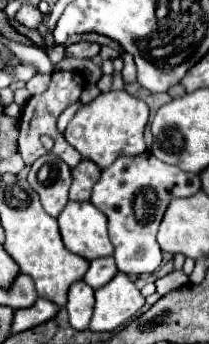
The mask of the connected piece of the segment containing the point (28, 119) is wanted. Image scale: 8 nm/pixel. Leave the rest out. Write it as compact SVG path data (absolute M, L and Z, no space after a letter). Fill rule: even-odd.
M55 71L53 75L51 75L51 83L49 83L49 89L43 93L43 95L33 95L25 105L23 105L23 113L21 113L21 123L19 123L19 127L21 127L21 135L19 135L19 155L21 155L21 159L25 161L25 165L31 165L37 157L41 157L41 155L45 155L45 153L53 153L53 155L57 155L59 159L63 159L71 169L73 167L77 167L77 163L81 161L81 155L65 141L65 137L57 131L57 119L59 119L59 115L67 109L67 105L71 105L73 101L77 101L79 99L79 95L81 95L81 91L83 91L83 77L81 77L81 73L71 73L71 71ZM43 135L47 135L47 137L51 137L53 139L53 149L51 151L47 151L45 147L43 147L43 143L41 143L41 137Z

